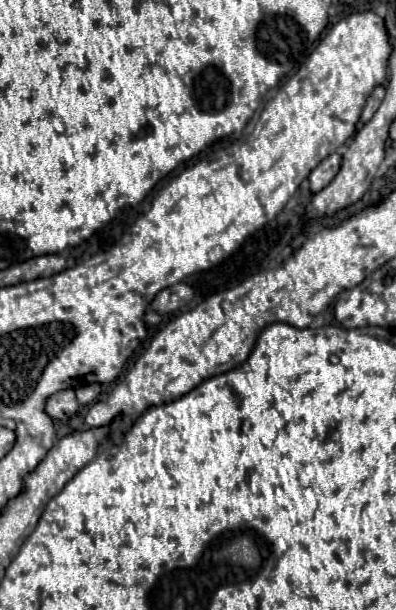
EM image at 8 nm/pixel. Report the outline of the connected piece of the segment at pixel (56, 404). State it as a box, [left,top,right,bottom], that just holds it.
[46,389,78,421]

